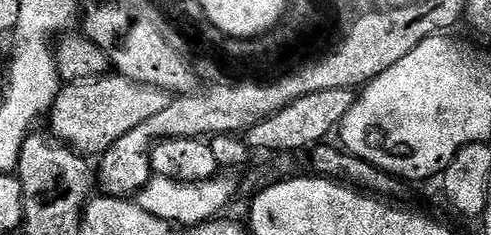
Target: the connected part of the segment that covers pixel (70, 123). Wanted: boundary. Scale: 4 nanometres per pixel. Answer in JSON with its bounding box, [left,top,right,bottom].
[50,75,170,155]

